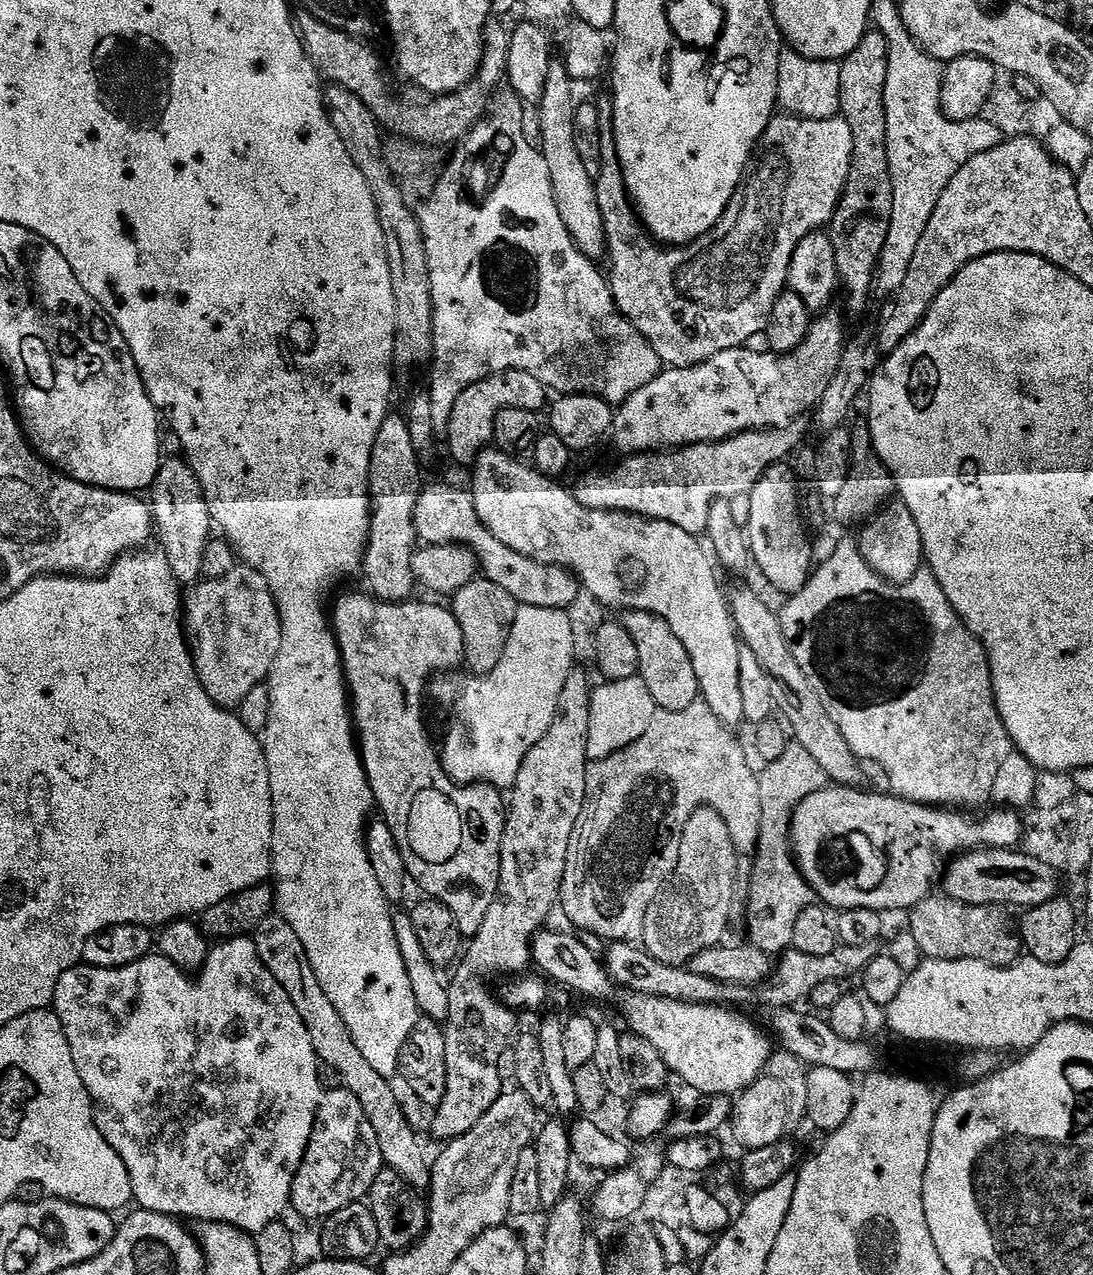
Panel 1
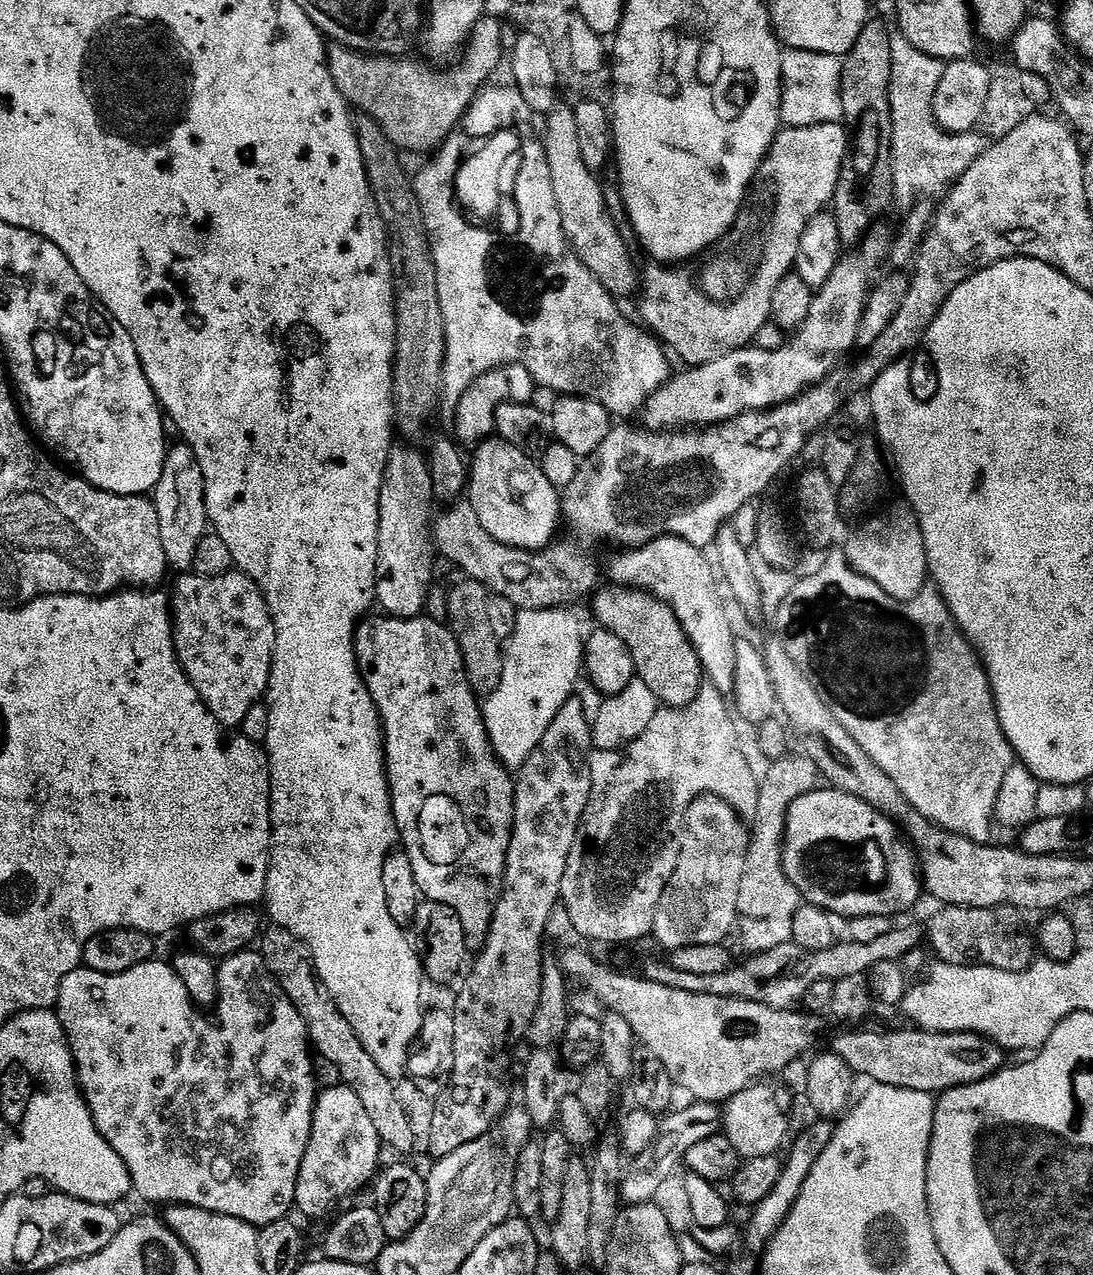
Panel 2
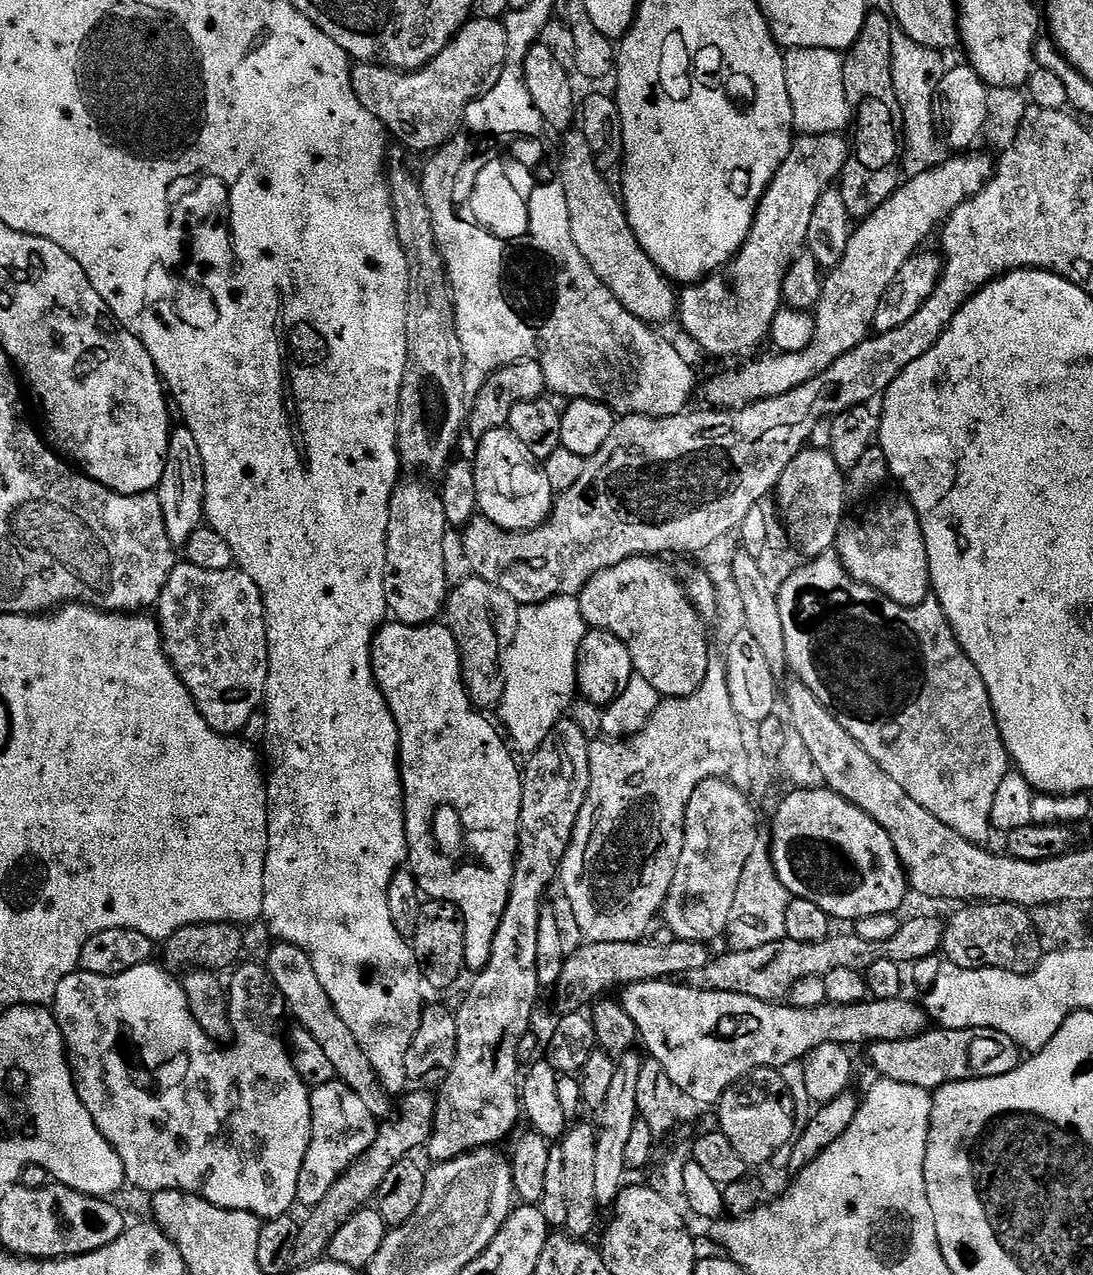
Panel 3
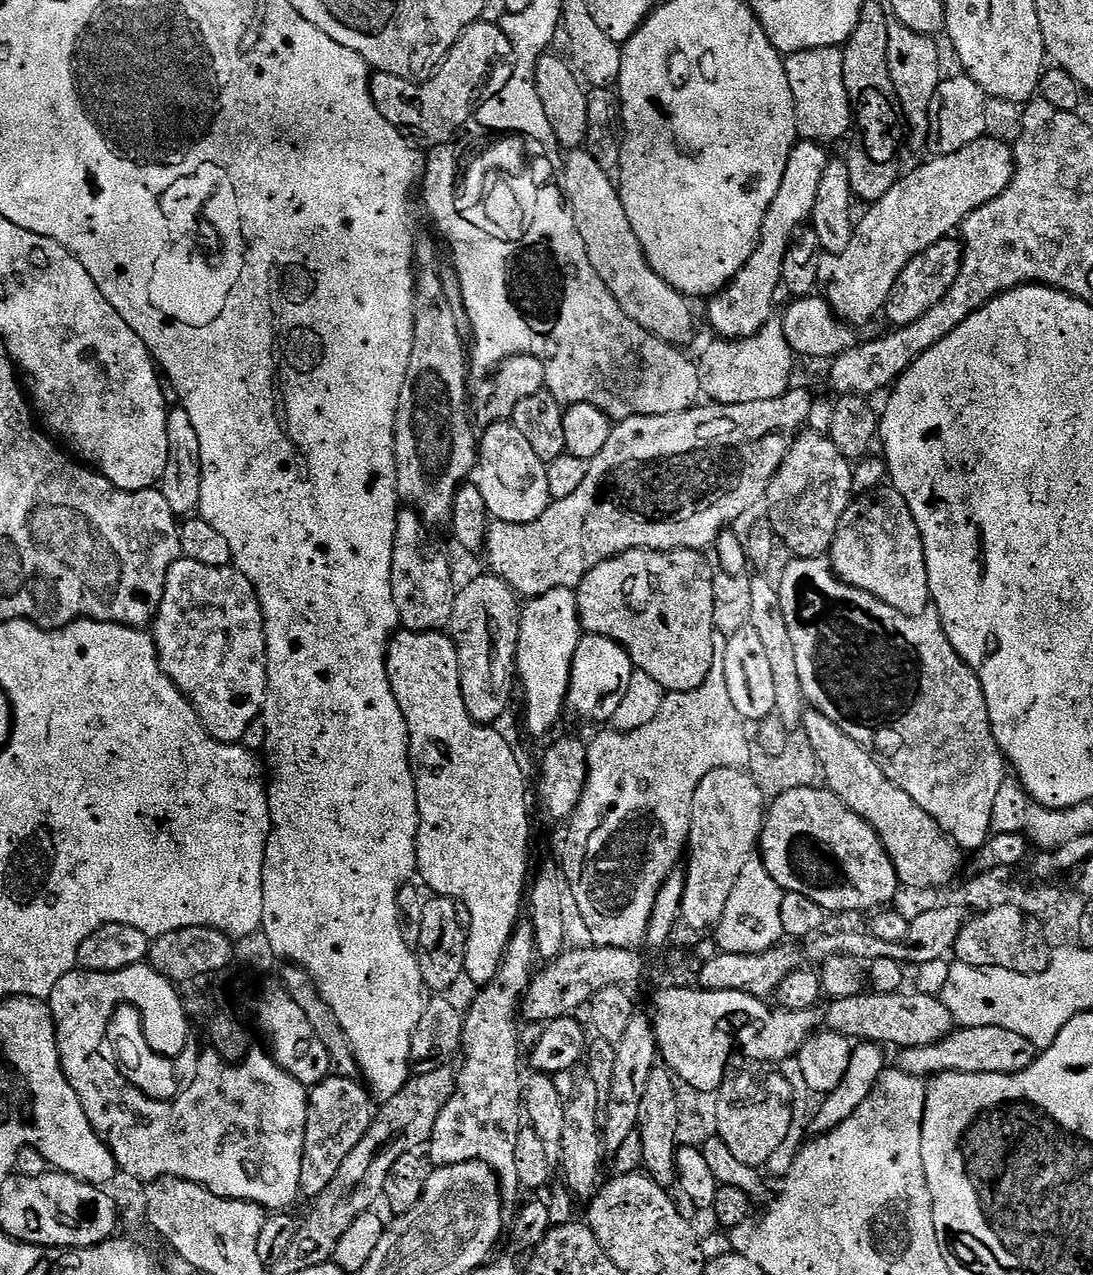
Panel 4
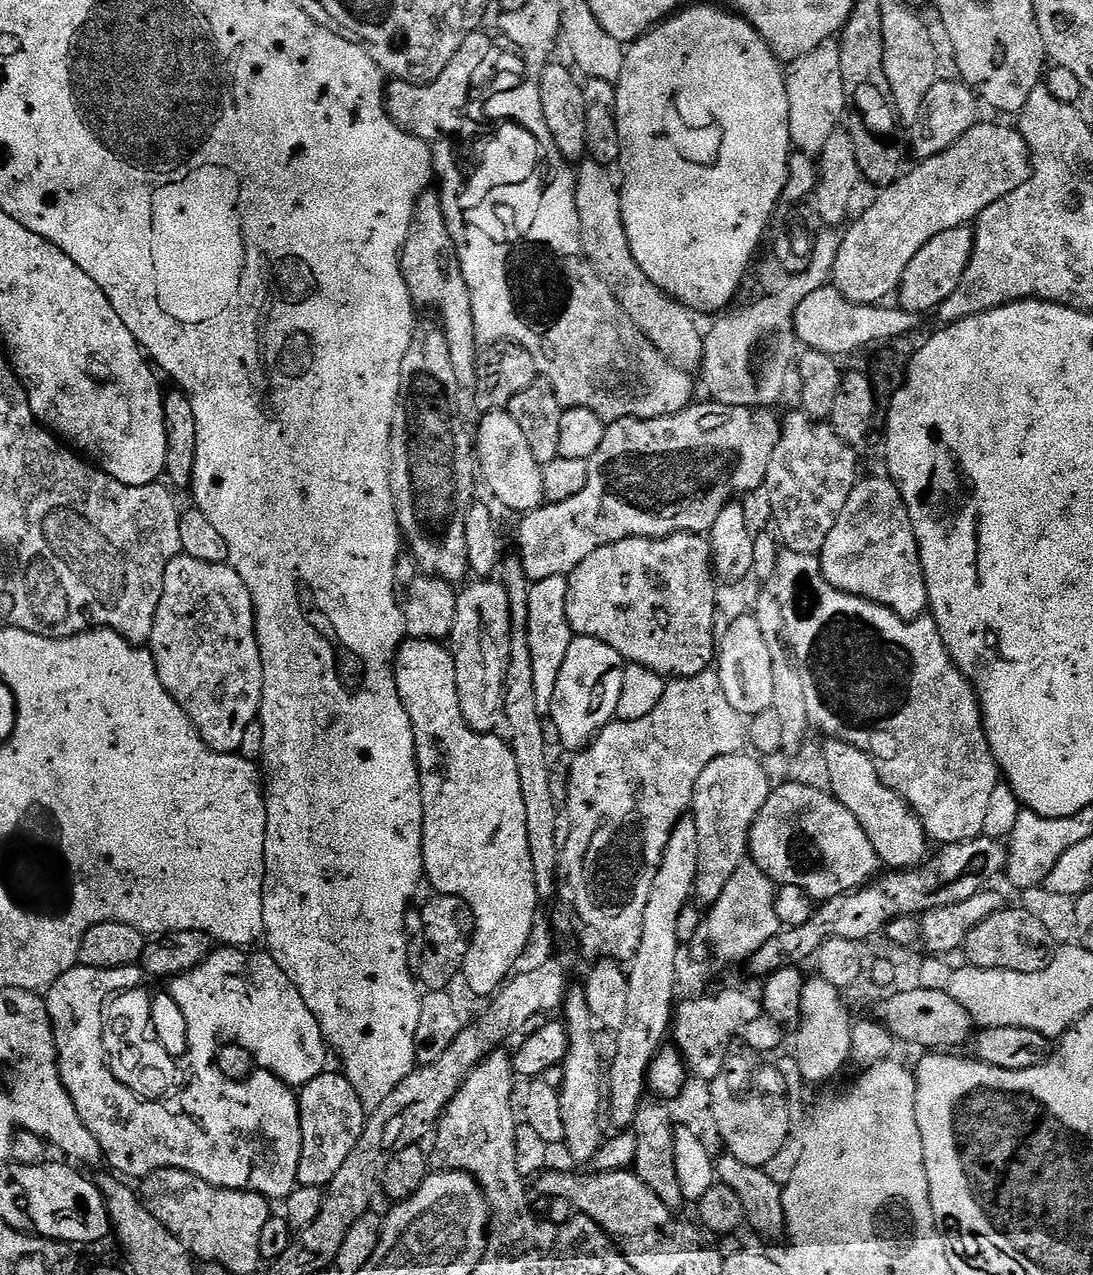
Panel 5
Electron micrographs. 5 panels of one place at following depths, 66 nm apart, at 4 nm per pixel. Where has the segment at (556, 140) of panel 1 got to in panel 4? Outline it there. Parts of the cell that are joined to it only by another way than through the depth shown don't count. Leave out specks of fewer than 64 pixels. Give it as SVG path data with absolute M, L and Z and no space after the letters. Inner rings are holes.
M572 150L567 153L562 169L562 187L568 198L569 205L574 214L574 222L578 226L578 234L582 234L582 242L586 246L586 254L598 270L598 278L606 282L610 294L622 306L622 310L638 326L642 326L650 334L654 334L660 340L664 340L673 346L685 346L692 340L696 332L696 316L692 313L689 297L683 296L674 286L667 284L650 266L634 230L630 226L630 218L626 218L626 210L622 207L622 198L617 181L609 172L602 170L598 162L586 150Z

